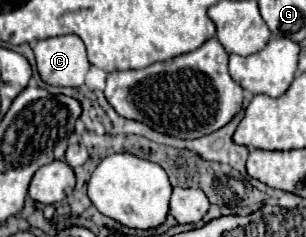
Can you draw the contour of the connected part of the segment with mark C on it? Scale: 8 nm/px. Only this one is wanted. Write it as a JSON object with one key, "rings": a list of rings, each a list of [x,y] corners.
{"rings":[[[54,36],[36,42],[36,66],[40,78],[50,86],[82,86],[90,68],[84,42],[74,36]]]}

